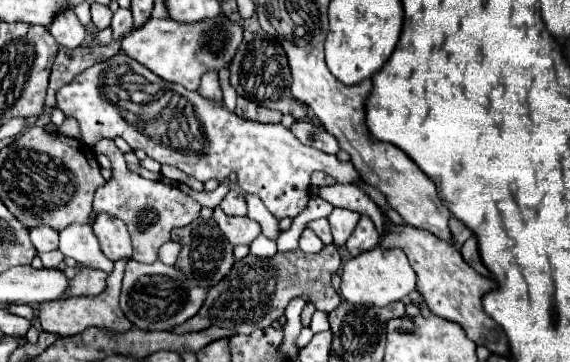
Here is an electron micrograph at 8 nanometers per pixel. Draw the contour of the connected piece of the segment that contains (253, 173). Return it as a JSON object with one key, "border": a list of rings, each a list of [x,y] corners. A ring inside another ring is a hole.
{"border":[[[116,54],[110,60],[96,62],[80,72],[70,84],[58,90],[56,108],[60,108],[66,118],[78,120],[84,144],[96,144],[102,138],[122,136],[132,150],[142,148],[156,162],[176,166],[200,182],[210,178],[218,178],[222,182],[230,172],[238,172],[240,188],[248,194],[258,194],[278,220],[286,216],[294,218],[307,206],[310,174],[314,170],[328,172],[338,180],[338,184],[352,184],[354,180],[360,180],[350,162],[340,162],[336,156],[302,144],[282,124],[258,124],[238,118],[228,112],[224,104],[210,104],[210,100],[202,100],[202,96],[196,96],[196,92],[190,92],[180,84],[164,82],[126,54]],[[118,68],[130,68],[148,82],[160,84],[166,92],[178,96],[178,100],[158,98],[142,104],[128,100],[120,102],[114,96],[114,78],[118,78]]]}

